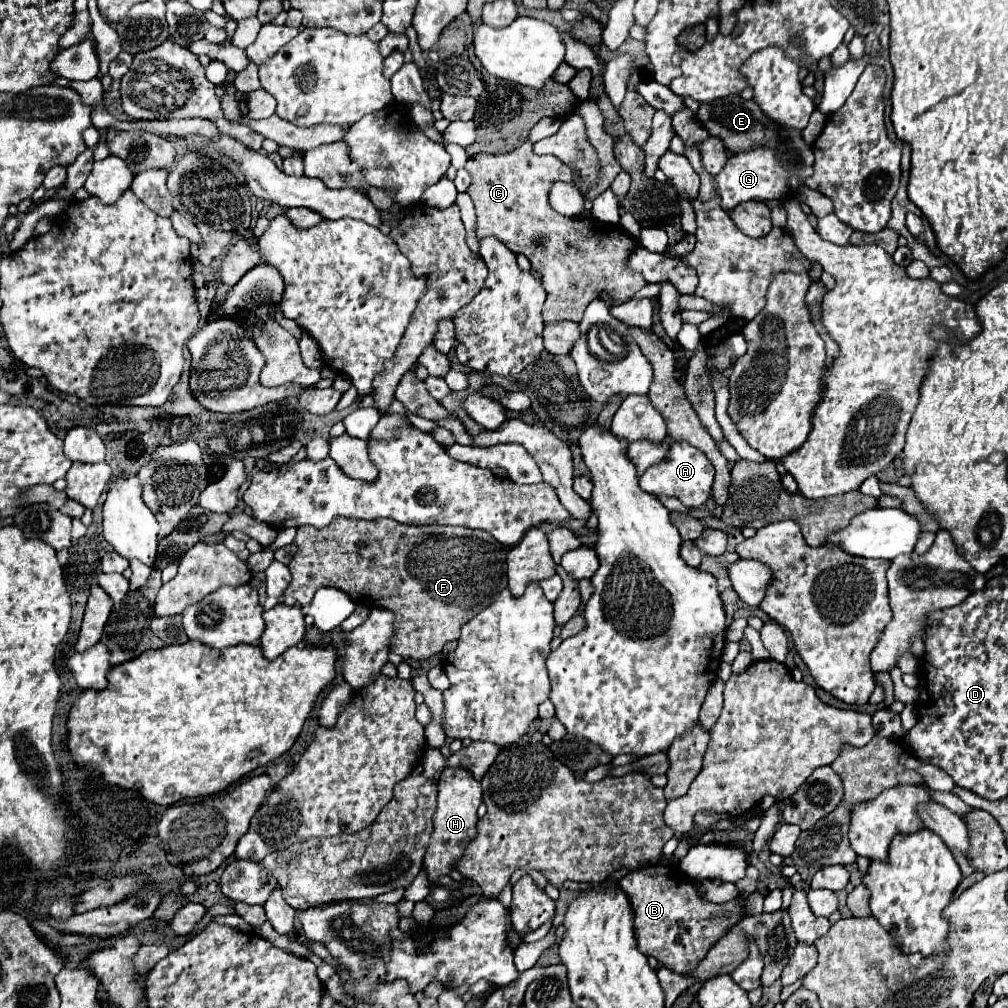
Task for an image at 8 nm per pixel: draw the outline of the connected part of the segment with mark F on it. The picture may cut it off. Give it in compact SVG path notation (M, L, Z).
M336 518L330 526L320 530L314 526L300 526L294 544L298 546L298 552L288 564L292 572L288 592L296 598L298 606L310 604L318 588L332 586L346 592L354 602L362 600L370 606L392 610L396 614L392 652L400 654L406 660L428 660L434 654L440 654L446 642L458 640L462 624L472 620L482 608L490 606L498 592L508 586L508 548L496 542L484 530L460 526L408 526L398 524L390 518L380 518L372 522L356 518Z

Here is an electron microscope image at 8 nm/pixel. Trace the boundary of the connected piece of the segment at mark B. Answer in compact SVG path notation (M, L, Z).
M652 864L628 872L620 880L620 888L628 894L634 908L634 932L638 948L646 956L654 956L660 966L666 966L682 976L690 974L712 944L728 932L728 926L734 926L744 914L744 904L740 898L724 904L708 902L698 894L696 884L688 876L666 864Z

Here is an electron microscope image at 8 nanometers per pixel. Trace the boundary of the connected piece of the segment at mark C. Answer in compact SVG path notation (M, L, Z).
M524 142L522 146L514 148L508 154L476 154L466 162L466 170L472 176L472 184L468 188L468 194L476 206L476 234L478 238L484 236L496 236L502 244L506 244L514 254L524 254L532 268L540 272L542 286L546 290L546 302L542 308L544 322L556 322L556 320L572 320L580 322L586 306L598 298L600 290L606 290L616 302L628 300L632 294L636 294L646 280L632 272L626 264L630 252L636 248L636 238L632 238L624 228L616 224L604 224L594 218L566 218L558 212L554 212L548 204L548 190L552 182L564 180L572 182L574 172L562 164L554 156L538 156L532 152L532 144Z

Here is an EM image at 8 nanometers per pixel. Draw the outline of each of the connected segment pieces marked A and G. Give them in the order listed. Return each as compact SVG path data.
M674 442L670 446L666 458L660 464L650 466L640 476L640 486L646 492L650 492L654 496L674 496L686 508L698 508L698 506L702 506L710 498L712 484L714 484L714 466L704 456L704 452L700 452L698 448L694 448L694 446L686 444L686 442Z
M756 148L752 152L744 152L744 154L734 154L728 158L726 166L722 168L722 172L716 176L716 188L718 194L722 198L722 208L726 212L730 212L736 204L746 202L746 200L778 200L780 194L788 196L794 194L802 184L804 178L812 174L812 168L802 168L796 174L790 174L786 166L782 166L774 152L766 150L766 148Z

